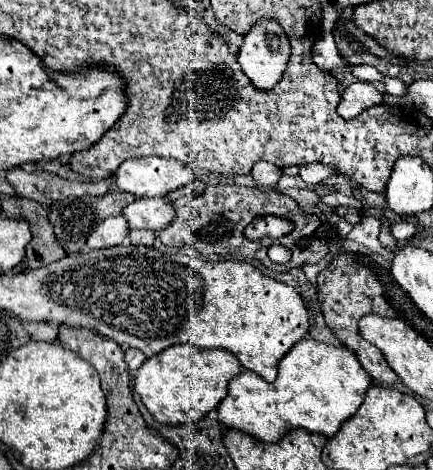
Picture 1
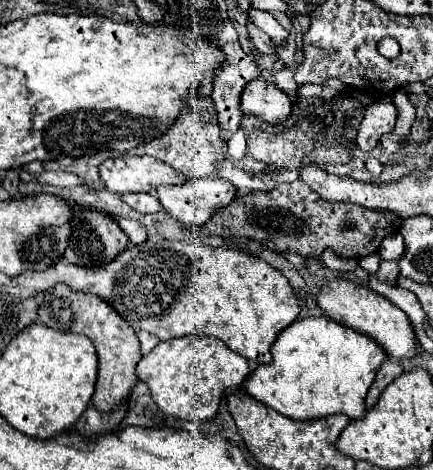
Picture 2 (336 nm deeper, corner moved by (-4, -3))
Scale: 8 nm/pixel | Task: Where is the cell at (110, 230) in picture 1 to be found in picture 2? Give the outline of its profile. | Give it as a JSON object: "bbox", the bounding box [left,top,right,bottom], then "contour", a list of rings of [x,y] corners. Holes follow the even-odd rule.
{"bbox":[122,192,162,214],"contour":[[[136,192],[136,194],[124,194],[122,200],[134,208],[136,212],[142,212],[142,214],[152,214],[152,212],[158,212],[162,210],[160,206],[160,200],[154,196],[154,194],[146,194],[146,192]]]}

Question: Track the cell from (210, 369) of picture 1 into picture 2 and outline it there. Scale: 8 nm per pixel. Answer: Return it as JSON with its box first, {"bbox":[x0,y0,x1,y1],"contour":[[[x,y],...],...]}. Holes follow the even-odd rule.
{"bbox":[136,336,248,421],"contour":[[[180,336],[164,340],[156,350],[142,356],[136,366],[136,376],[148,384],[156,406],[164,414],[189,421],[212,420],[222,396],[240,390],[248,374],[248,360],[232,352],[222,340],[210,336]]]}

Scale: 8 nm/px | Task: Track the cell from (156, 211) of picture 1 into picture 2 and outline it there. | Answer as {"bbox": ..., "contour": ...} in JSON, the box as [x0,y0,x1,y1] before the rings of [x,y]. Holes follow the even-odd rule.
{"bbox":[156,176,236,226],"contour":[[[216,176],[192,178],[192,180],[186,180],[182,186],[160,186],[156,192],[158,192],[158,200],[162,202],[164,210],[172,218],[176,218],[188,226],[202,226],[212,214],[226,208],[236,198],[236,188],[230,182],[220,180]]]}

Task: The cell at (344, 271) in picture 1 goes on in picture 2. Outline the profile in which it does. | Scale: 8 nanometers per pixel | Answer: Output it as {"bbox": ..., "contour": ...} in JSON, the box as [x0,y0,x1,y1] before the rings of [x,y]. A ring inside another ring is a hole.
{"bbox":[366,360,402,410],"contour":[[[386,360],[386,362],[382,364],[380,372],[376,374],[376,380],[372,382],[372,386],[370,386],[370,390],[368,390],[368,398],[366,398],[366,406],[368,406],[368,410],[378,402],[382,390],[384,390],[394,378],[398,378],[400,374],[402,374],[402,366],[400,366],[400,362],[396,362],[396,360]]]}

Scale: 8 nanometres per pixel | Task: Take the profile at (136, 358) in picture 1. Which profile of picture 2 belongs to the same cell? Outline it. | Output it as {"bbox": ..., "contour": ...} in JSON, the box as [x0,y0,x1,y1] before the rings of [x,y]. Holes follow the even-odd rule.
{"bbox":[138,330,160,354],"contour":[[[144,330],[138,332],[138,338],[140,338],[140,344],[142,344],[142,354],[148,354],[160,340],[154,336],[154,334],[148,334]]]}

